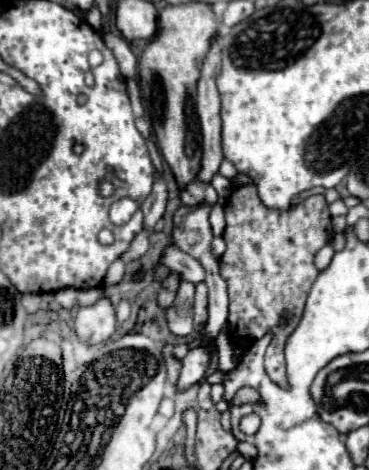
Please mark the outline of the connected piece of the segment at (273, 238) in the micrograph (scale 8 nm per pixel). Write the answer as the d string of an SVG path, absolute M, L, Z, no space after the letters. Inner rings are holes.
M242 185L232 191L228 203L226 203L226 231L224 231L224 241L226 241L226 253L220 257L220 273L224 275L228 283L228 295L230 295L230 331L240 337L264 337L268 331L274 333L274 339L268 349L268 375L270 379L288 389L288 379L286 374L286 362L284 358L284 348L286 340L290 334L298 327L298 321L302 317L305 301L308 296L308 289L312 287L314 277L318 275L314 267L314 253L320 251L328 241L330 241L330 215L328 215L328 203L324 195L314 195L302 201L298 207L288 209L288 211L276 211L268 209L260 197L254 185ZM288 309L292 313L290 323L282 325L280 323L280 313Z

